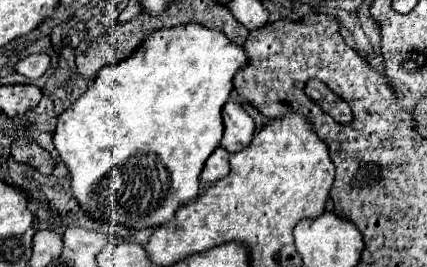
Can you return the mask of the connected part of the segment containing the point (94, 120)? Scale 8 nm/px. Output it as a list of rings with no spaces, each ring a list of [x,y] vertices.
[[[202,24],[162,28],[144,38],[124,62],[104,66],[92,86],[58,116],[54,144],[72,176],[72,192],[92,218],[136,230],[174,218],[178,206],[198,196],[198,176],[206,158],[220,146],[222,108],[234,92],[234,76],[248,66],[244,48]]]

